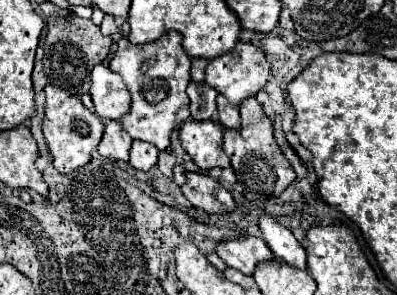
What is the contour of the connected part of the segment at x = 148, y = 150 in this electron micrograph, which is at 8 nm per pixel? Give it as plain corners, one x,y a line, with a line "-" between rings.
133,140
129,164
133,168
137,168
137,170
149,172
157,164
157,156
159,156
159,150
153,144
145,144
141,140

